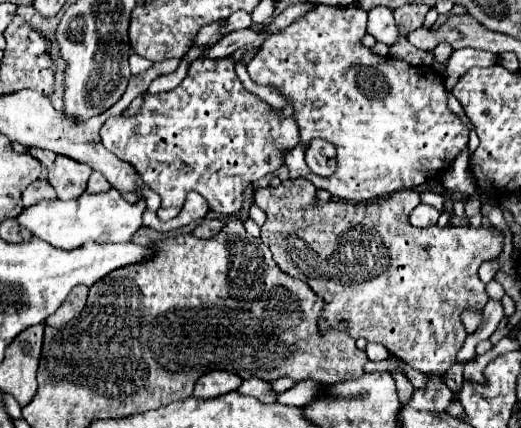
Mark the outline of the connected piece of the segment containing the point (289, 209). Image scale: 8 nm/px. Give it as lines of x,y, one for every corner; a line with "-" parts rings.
287,179
279,187
257,189
255,203
267,215
261,225
261,241
271,249
283,273
305,281
325,299
325,317
329,323
353,323
353,329
349,329
353,339
365,337
369,343
381,343
389,353
401,357
421,373
449,371
455,365
457,353
469,335
461,323
463,311
481,311
489,301
477,269
501,253
503,237
499,229
453,225
417,229
409,223
409,213
419,203
419,193
411,189
381,197
381,201
365,201
365,205
349,205
347,201
333,199
317,203
315,187
309,181

